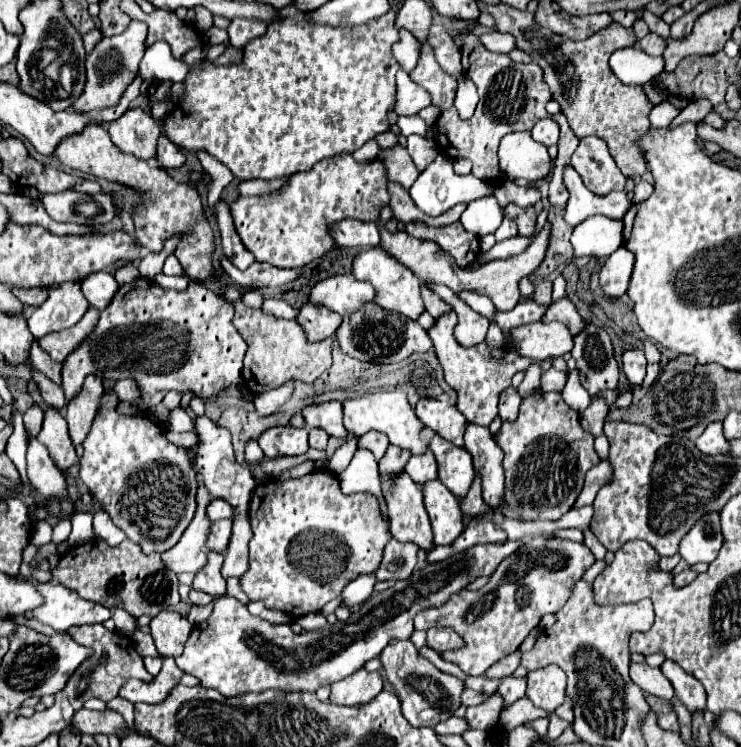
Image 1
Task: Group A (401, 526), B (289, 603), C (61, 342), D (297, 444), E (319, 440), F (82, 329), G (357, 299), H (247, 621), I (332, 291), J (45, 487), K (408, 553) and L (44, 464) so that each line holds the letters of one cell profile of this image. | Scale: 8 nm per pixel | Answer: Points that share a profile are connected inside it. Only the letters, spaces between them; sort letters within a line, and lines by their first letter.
A
B
C F
D
E
G I
H
J L
K

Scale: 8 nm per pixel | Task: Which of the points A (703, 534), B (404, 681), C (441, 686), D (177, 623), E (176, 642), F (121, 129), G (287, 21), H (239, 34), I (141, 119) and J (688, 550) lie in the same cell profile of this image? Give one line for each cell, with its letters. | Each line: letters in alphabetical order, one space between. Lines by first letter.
A J
B C
D E
F I
G
H

